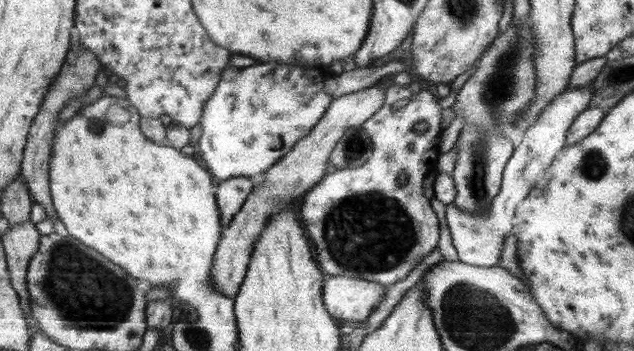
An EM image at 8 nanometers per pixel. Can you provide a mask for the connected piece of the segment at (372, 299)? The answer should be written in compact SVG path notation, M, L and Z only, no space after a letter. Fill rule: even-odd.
M331 276L323 280L322 302L336 320L366 320L384 299L381 284L369 280Z

